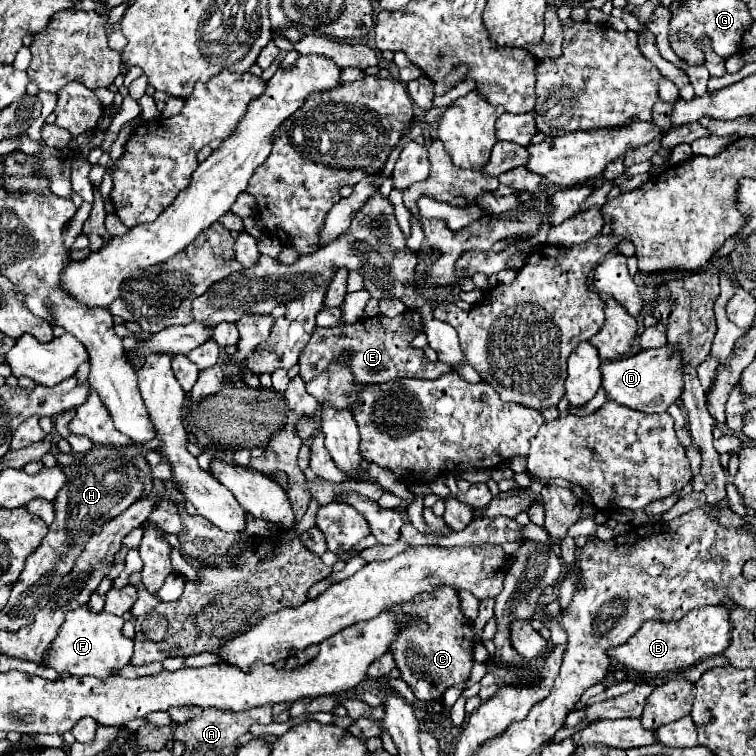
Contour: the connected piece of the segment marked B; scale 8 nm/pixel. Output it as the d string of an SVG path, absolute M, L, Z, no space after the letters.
M704 606L688 612L678 622L646 622L626 644L610 648L608 656L618 660L628 670L640 674L660 674L660 672L680 672L688 666L722 654L730 644L730 618L726 606Z

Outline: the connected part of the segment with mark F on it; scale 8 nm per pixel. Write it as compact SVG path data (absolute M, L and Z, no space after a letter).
M80 606L66 614L64 624L60 626L58 636L54 638L50 650L44 654L44 662L56 670L56 664L64 664L64 672L68 674L90 674L96 678L108 678L116 670L130 664L134 642L120 634L124 620L120 616L112 616L108 612L90 612L86 606Z

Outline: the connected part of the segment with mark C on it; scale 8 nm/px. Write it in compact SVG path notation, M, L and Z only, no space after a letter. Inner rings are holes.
M438 588L416 596L416 600L402 604L402 612L416 616L418 620L400 632L398 640L390 646L396 666L402 678L414 690L418 700L432 702L440 698L450 686L466 682L472 672L472 626L460 612L460 598L454 588ZM422 630L422 632L418 632Z

